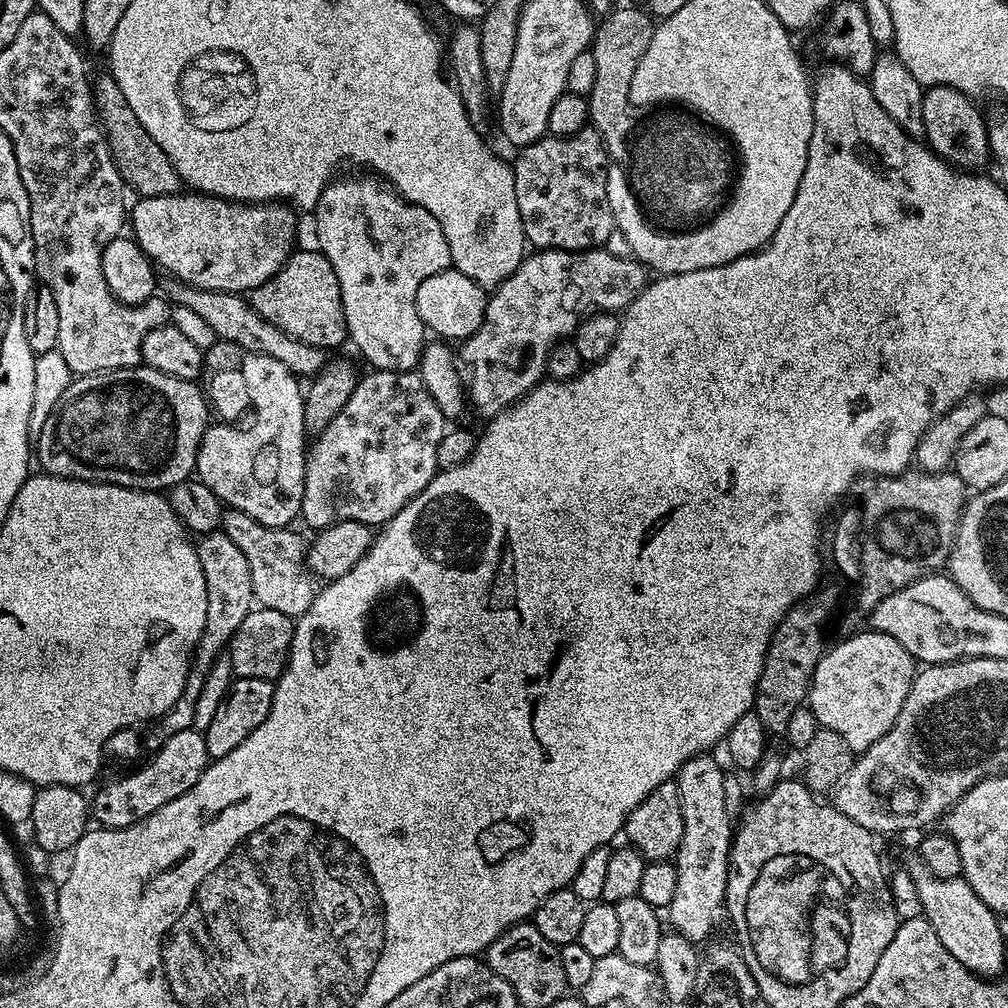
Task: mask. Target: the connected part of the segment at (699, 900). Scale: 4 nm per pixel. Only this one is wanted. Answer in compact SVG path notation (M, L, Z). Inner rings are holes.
M715 755L690 758L674 779L682 806L682 842L674 863L678 870L678 887L674 902L666 910L666 920L673 924L675 935L701 942L712 932L716 915L725 907L724 895L728 885L728 862L732 854L734 820L728 817L728 784Z

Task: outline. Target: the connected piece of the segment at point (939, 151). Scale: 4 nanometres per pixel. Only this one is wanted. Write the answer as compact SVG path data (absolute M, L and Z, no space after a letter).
M945 84L929 87L922 102L922 122L926 143L937 156L961 170L980 170L990 160L988 125L985 113L976 109L977 101Z

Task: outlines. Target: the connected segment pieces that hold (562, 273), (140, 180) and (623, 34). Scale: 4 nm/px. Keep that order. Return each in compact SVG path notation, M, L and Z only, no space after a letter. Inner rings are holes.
M607 247L588 248L585 252L567 252L546 248L525 255L524 260L488 297L482 324L458 348L458 360L466 377L466 396L473 409L491 418L504 412L525 396L535 384L545 379L548 355L556 344L571 337L585 316L594 312L623 313L632 299L649 283L643 264L631 255L615 256Z
M110 74L95 77L94 80L94 107L98 113L100 127L104 130L104 136L108 140L108 149L112 155L112 161L116 163L116 169L124 182L125 189L133 188L137 197L145 196L174 196L181 191L182 181L178 170L166 158L166 150L146 134L146 126L138 122L134 110L130 110L130 102L126 102L126 94L118 90L118 82Z
M613 7L612 11L599 21L590 45L594 54L594 90L586 99L588 101L588 118L591 127L595 128L604 149L613 161L622 162L623 153L628 148L628 138L634 131L634 105L630 102L630 82L650 38L654 20L647 11L640 8Z

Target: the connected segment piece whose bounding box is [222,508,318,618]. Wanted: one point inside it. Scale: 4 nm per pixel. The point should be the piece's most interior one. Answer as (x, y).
(279, 574)

